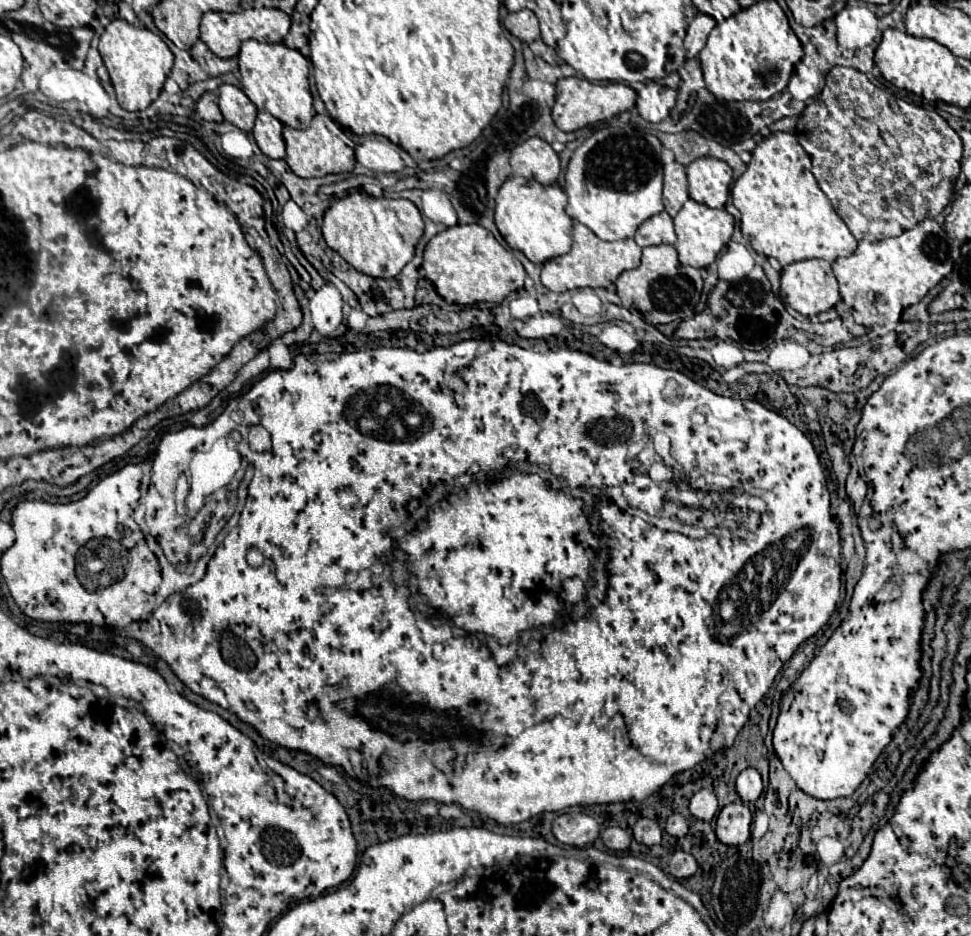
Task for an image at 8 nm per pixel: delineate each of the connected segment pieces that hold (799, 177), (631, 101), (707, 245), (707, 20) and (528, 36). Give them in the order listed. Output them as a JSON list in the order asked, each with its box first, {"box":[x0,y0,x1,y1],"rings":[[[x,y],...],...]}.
[{"box":[731,132,857,266],"rings":[[[775,132],[761,140],[751,152],[747,170],[735,180],[731,196],[741,212],[741,232],[757,254],[775,258],[781,266],[823,258],[835,262],[857,248],[847,224],[837,216],[827,196],[811,174],[811,158],[791,132]]]},{"box":[551,76,637,132],"rings":[[[575,76],[557,80],[555,88],[557,88],[557,96],[555,96],[555,104],[551,108],[551,116],[553,116],[555,126],[563,132],[573,132],[573,130],[585,128],[587,124],[603,122],[615,114],[631,110],[635,106],[635,98],[637,98],[637,92],[621,82],[591,84],[587,80],[575,78]]]},{"box":[673,198,735,268],"rings":[[[689,198],[683,204],[683,208],[679,210],[679,214],[673,218],[673,222],[675,222],[675,232],[677,232],[675,248],[679,252],[679,262],[693,266],[693,268],[705,268],[711,262],[715,262],[719,250],[729,242],[729,238],[733,234],[735,218],[725,208],[713,210],[705,204],[699,204]]]},{"box":[685,14,715,60],"rings":[[[707,14],[695,16],[695,20],[689,24],[687,36],[685,36],[685,56],[689,60],[695,58],[703,50],[703,46],[707,42],[707,36],[713,30],[713,26],[715,26],[715,20]]]},{"box":[503,10,539,42],"rings":[[[519,10],[513,14],[507,14],[507,18],[503,20],[503,26],[521,42],[533,42],[539,38],[539,22],[537,16],[531,10]]]}]

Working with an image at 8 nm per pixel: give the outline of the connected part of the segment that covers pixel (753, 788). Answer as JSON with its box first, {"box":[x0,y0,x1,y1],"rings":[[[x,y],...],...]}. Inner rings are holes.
{"box":[737,768,763,804],"rings":[[[747,768],[747,770],[743,770],[739,774],[739,778],[737,778],[737,792],[739,792],[739,796],[741,796],[741,800],[745,804],[755,802],[761,796],[763,784],[761,784],[761,776],[759,776],[759,772],[755,768]]]}

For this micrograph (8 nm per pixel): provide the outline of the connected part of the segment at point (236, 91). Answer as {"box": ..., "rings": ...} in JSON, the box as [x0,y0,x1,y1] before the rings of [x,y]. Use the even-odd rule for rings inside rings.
{"box":[217,84,257,132],"rings":[[[221,84],[217,92],[219,92],[219,108],[223,118],[245,132],[251,132],[255,122],[253,112],[257,114],[257,108],[247,98],[247,94],[233,84]]]}

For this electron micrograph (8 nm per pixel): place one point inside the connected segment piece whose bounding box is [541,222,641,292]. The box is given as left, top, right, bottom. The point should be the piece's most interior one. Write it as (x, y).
(592, 262)

